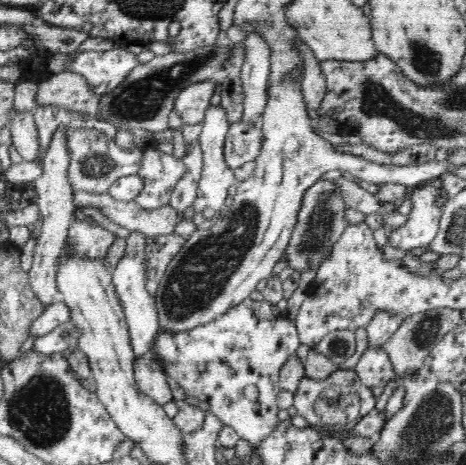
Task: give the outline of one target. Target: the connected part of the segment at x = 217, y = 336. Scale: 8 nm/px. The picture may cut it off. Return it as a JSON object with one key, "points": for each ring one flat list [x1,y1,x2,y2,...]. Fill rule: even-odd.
{"points":[[248,297,242,303,230,307,218,319,190,331,170,333,158,329,151,347,152,353,158,356,154,358,155,361,162,365,166,375,176,380,186,397,196,397,200,402,207,401,211,412,224,426,233,427,240,439,256,448,279,423,276,401,281,390,280,370,300,344,294,320,288,318,286,311,281,311,276,304,265,299,254,301]]}

